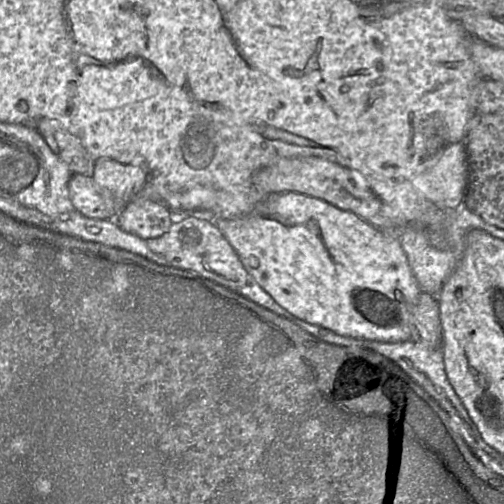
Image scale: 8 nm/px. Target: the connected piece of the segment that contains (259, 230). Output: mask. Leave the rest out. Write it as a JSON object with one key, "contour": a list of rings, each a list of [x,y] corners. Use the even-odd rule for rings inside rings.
{"contour":[[[292,191],[271,194],[246,215],[231,219],[214,219],[213,221],[234,248],[247,272],[278,305],[295,318],[329,329],[338,335],[355,339],[379,342],[401,342],[411,339],[410,317],[422,290],[412,272],[402,244],[396,236],[389,236],[351,211],[342,210],[321,199]]]}

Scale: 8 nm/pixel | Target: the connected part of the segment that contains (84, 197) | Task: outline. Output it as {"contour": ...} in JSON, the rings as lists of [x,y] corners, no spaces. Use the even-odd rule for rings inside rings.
{"contour":[[[73,175],[68,191],[74,208],[88,218],[115,218],[124,207],[107,190],[97,185],[90,175]]]}

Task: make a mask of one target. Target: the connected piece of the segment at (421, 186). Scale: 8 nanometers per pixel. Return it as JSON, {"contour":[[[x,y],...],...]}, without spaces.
{"contour":[[[465,143],[446,146],[433,160],[433,163],[414,180],[415,188],[428,200],[438,206],[454,208],[463,202],[469,177],[468,157]]]}

